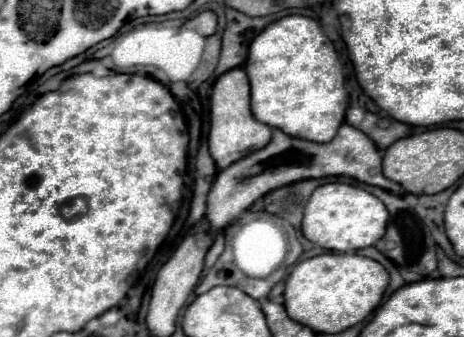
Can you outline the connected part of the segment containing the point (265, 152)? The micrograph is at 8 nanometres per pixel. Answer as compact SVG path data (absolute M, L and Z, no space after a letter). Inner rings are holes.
M342 123L336 137L330 143L312 143L304 139L290 137L278 129L272 133L272 141L242 157L240 161L232 163L230 167L218 171L216 181L208 195L208 209L206 219L214 229L222 229L230 225L242 211L246 211L252 203L264 197L268 191L302 181L302 179L316 179L316 177L352 177L366 185L376 185L388 189L392 193L400 193L400 185L386 179L382 175L382 155L380 149L374 147L374 141L358 131L356 127Z

